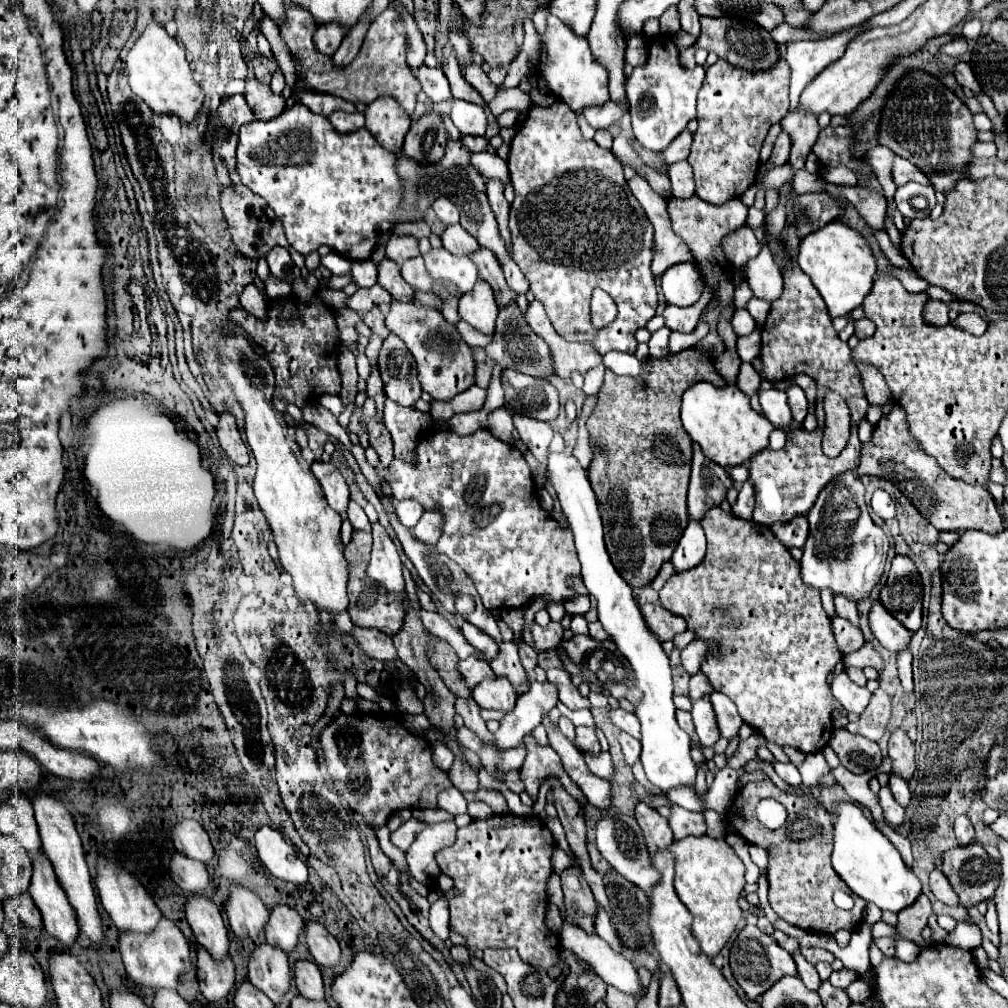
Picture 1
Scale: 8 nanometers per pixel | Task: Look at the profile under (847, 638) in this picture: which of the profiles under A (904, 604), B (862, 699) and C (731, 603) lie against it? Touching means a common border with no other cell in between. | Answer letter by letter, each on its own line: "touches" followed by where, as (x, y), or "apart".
A: apart
B: apart
C: touches (834, 638)

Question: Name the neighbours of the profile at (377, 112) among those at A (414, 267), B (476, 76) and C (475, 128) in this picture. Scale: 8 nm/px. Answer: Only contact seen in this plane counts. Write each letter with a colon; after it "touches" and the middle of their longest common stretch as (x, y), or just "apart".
A: apart
B: apart
C: apart

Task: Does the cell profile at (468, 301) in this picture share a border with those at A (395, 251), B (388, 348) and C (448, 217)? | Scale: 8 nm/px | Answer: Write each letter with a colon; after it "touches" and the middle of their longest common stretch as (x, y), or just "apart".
A: apart
B: apart
C: apart

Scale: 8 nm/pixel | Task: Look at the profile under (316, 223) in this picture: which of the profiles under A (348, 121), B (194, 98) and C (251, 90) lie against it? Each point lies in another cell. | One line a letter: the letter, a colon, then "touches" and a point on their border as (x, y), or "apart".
A: touches (341, 131)
B: apart
C: touches (273, 117)

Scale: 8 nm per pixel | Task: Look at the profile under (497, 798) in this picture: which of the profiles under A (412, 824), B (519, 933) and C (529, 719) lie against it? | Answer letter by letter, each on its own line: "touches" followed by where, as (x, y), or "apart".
A: apart
B: touches (501, 813)
C: apart

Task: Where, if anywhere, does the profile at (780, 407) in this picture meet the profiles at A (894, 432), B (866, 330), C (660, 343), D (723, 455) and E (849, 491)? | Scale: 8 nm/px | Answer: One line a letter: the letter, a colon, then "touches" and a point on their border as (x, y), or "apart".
A: apart
B: apart
C: apart
D: touches (769, 420)
E: apart

